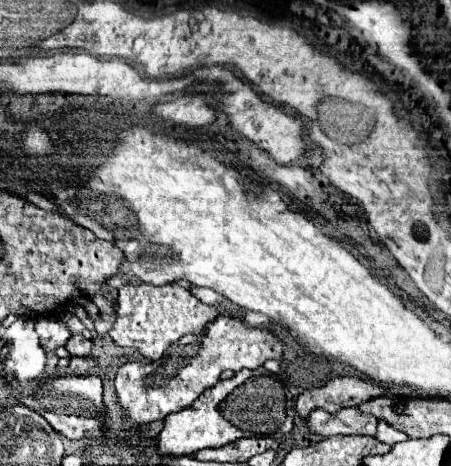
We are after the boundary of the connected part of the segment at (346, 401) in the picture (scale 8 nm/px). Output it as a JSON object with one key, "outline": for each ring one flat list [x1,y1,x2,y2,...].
{"outline":[[337,377,331,379,327,385,309,389,297,399,297,413,301,417,307,417,313,409,321,407,329,413,335,413,343,407,355,407,365,401,371,401,375,397,383,397,387,393,385,387,379,383,357,379,357,377]]}

